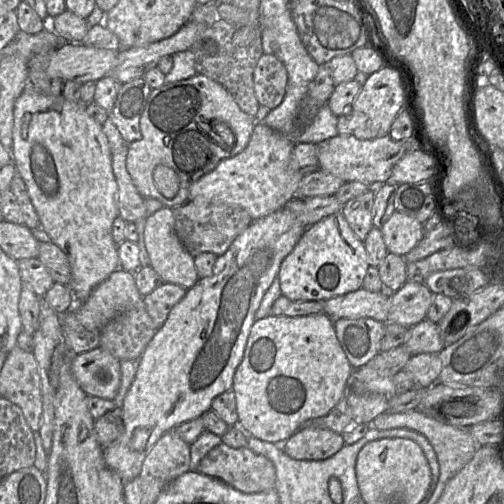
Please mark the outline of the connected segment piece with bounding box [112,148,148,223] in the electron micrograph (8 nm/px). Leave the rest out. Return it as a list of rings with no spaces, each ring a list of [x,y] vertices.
[[[127,148],[112,154],[112,168],[118,184],[117,202],[119,217],[126,222],[146,218],[145,198],[138,192],[126,169]]]

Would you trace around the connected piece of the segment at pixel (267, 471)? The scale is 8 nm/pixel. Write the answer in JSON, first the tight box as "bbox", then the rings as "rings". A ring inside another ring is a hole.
{"bbox":[196,441,276,494],"rings":[[[222,441],[201,459],[196,470],[247,494],[273,490],[276,487],[276,470],[273,463],[248,446],[232,448]]]}

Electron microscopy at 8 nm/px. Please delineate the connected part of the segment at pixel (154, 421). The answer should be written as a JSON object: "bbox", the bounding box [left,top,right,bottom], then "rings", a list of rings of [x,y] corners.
{"bbox":[103,206,306,482],"rings":[[[285,206],[253,220],[228,250],[216,258],[212,274],[199,278],[170,310],[166,321],[157,329],[138,360],[135,378],[121,408],[123,432],[109,446],[103,447],[106,465],[124,482],[139,477],[145,457],[164,433],[174,430],[181,423],[201,417],[211,410],[216,396],[232,389],[235,370],[242,361],[249,332],[256,320],[256,310],[278,276],[281,262],[293,250],[306,228]]]}

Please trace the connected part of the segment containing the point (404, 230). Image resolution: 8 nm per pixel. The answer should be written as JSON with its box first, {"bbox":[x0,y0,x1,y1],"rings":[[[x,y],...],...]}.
{"bbox":[380,210,424,256],"rings":[[[395,210],[380,228],[388,252],[405,256],[424,237],[424,226],[408,214]]]}

